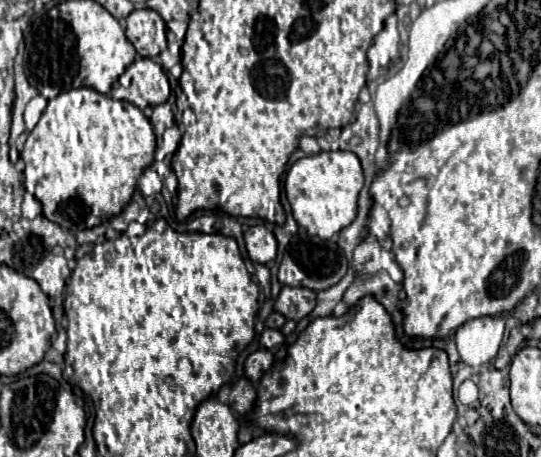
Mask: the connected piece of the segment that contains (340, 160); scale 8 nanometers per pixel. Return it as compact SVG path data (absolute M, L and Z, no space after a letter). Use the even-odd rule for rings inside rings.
M336 150L336 152L318 152L314 156L300 158L286 174L284 190L292 206L292 216L298 226L306 228L310 236L322 240L332 238L342 228L346 228L358 212L358 194L364 186L362 166L356 154Z

